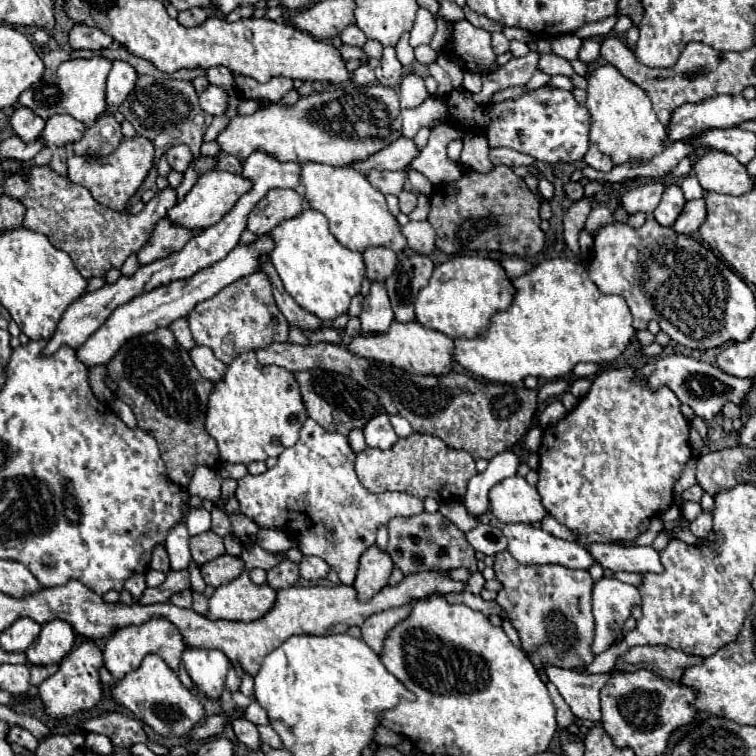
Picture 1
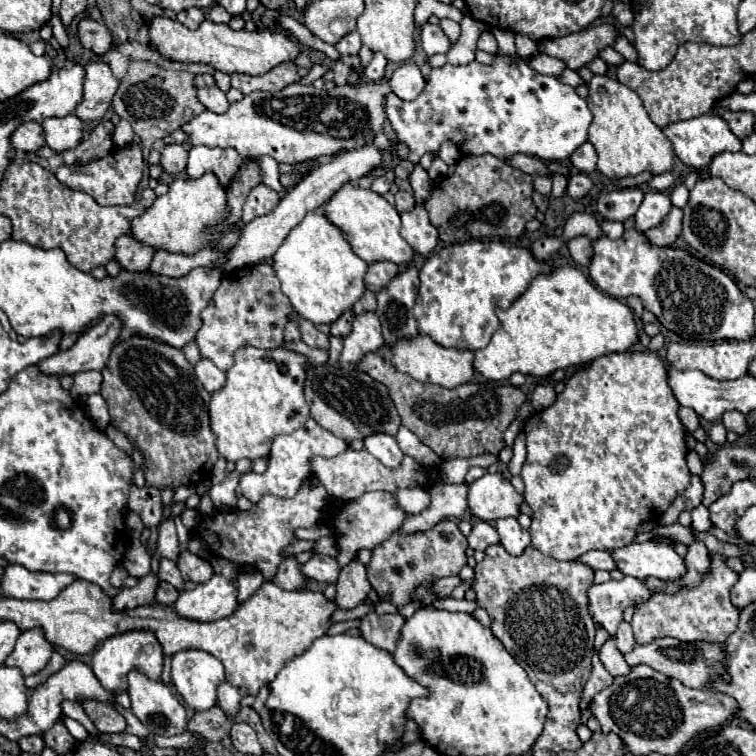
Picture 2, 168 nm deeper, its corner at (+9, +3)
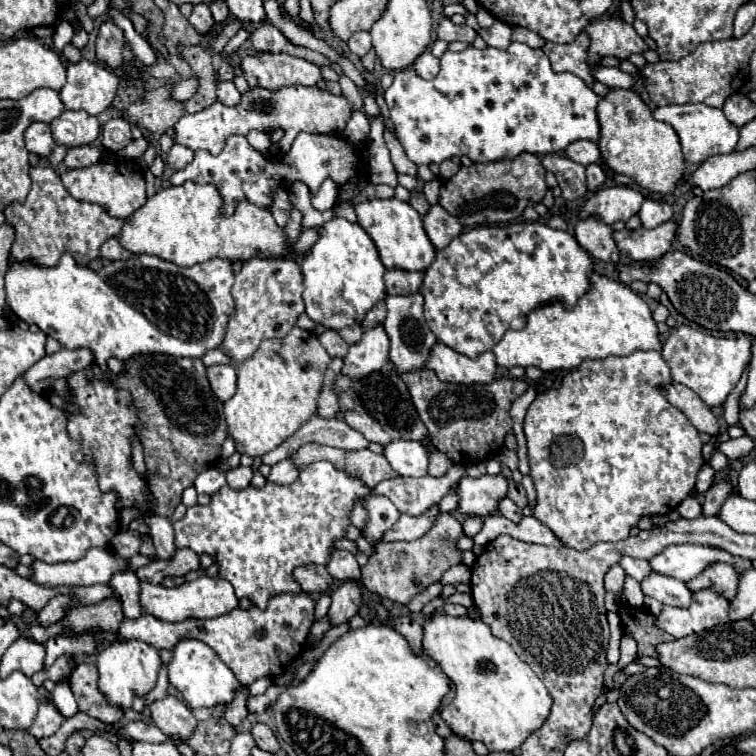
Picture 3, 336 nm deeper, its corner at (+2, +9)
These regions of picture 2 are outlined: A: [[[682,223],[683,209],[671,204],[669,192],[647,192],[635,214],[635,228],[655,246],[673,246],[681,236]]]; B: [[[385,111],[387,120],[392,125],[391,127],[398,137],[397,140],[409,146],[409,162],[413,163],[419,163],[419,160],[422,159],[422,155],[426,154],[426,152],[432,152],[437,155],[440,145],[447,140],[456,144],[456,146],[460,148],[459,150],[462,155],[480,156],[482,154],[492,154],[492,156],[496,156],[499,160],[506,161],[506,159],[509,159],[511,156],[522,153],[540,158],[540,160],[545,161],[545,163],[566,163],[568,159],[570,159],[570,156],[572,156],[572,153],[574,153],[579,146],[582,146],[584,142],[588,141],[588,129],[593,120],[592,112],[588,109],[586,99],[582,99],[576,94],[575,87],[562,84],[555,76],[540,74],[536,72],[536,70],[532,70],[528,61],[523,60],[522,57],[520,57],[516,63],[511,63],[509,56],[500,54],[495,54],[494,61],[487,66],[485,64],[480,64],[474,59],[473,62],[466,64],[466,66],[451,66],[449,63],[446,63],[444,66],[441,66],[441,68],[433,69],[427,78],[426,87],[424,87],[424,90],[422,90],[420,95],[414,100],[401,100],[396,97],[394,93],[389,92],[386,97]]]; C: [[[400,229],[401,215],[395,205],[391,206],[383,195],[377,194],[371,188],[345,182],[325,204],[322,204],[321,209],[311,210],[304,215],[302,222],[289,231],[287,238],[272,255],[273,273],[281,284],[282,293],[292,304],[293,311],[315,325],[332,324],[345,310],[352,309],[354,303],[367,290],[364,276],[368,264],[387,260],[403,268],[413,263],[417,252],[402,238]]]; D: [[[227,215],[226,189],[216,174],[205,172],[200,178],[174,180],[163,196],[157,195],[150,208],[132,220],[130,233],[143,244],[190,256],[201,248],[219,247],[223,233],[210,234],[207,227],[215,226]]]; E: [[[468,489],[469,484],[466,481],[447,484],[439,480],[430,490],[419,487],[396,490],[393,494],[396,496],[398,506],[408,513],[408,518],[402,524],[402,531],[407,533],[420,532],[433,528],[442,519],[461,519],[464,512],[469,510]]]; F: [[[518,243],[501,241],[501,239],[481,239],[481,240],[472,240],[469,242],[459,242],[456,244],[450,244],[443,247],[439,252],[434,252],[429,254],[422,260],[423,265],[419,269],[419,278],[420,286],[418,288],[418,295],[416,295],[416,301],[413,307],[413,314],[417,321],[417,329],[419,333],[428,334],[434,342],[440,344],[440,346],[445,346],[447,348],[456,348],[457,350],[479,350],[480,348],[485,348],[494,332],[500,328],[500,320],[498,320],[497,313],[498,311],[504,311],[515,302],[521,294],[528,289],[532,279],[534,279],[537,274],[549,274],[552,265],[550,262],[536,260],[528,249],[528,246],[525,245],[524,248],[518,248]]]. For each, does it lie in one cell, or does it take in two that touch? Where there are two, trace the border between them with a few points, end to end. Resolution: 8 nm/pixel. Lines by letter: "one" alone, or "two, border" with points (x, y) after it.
A: two, border (673, 206), (661, 221), (644, 232)
B: one
C: two, border (321, 209), (323, 214), (341, 231), (343, 238), (350, 248), (368, 263)
D: one
E: two, border (429, 490), (429, 505), (420, 513), (408, 515)
F: one

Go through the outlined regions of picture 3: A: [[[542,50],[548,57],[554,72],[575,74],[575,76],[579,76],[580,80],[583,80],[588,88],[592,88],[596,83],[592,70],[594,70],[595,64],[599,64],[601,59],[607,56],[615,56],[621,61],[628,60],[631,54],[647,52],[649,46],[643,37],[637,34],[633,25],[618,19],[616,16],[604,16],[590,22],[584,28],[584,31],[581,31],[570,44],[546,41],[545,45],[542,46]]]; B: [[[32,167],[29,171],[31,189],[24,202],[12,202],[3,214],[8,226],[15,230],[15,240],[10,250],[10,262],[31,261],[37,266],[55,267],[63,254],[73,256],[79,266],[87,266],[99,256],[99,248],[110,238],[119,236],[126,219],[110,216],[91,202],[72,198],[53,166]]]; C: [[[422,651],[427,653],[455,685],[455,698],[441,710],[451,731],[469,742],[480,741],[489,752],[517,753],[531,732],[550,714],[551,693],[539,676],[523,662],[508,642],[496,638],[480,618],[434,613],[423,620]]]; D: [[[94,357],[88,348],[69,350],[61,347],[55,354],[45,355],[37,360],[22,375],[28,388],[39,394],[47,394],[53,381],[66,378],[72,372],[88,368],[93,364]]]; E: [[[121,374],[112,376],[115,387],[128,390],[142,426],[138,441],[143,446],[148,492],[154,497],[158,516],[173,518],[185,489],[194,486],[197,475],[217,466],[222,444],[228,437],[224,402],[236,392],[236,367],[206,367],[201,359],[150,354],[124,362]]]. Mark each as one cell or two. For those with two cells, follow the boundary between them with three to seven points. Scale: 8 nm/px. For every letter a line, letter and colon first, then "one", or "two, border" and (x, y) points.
A: two, border (584, 30), (589, 37), (587, 58), (594, 64)
B: one
C: one
D: one
E: two, border (207, 367), (206, 376), (210, 389), (215, 397), (223, 403)

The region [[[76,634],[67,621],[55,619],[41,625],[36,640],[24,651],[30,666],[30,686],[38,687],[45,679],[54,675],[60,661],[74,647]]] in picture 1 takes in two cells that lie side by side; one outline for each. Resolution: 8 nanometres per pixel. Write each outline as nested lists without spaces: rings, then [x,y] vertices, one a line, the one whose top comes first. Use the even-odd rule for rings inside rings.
[[[55,619],[41,625],[36,640],[24,651],[28,666],[60,664],[74,647],[76,634],[67,621]]]
[[[60,664],[46,666],[30,666],[30,686],[38,687],[45,679],[54,675],[59,669]]]

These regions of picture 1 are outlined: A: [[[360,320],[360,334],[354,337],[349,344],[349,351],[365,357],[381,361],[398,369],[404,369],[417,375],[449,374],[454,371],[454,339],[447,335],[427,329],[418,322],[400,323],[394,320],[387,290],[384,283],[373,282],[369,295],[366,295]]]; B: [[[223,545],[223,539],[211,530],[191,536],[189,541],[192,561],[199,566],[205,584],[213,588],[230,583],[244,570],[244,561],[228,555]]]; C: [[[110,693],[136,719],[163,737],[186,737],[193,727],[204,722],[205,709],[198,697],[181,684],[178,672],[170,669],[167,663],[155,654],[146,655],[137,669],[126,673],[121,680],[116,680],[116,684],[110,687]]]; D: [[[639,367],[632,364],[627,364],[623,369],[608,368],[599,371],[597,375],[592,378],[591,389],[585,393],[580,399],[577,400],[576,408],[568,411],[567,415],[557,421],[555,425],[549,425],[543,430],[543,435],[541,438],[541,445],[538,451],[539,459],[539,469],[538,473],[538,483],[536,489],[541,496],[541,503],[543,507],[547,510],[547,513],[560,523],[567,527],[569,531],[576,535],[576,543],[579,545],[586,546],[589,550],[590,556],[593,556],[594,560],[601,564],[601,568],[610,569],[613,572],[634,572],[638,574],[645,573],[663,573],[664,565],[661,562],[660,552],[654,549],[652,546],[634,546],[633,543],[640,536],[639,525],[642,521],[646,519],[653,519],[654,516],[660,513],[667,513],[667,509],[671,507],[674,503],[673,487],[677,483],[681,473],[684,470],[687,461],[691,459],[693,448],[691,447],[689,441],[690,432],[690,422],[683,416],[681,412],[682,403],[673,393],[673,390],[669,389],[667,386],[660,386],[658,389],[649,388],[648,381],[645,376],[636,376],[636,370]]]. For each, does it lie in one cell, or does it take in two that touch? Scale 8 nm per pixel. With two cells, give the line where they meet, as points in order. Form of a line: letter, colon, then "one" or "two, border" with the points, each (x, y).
A: two, border (394, 320), (384, 333), (368, 336), (359, 334)
B: two, border (225, 551), (223, 554), (207, 560), (199, 566)
C: one
D: two, border (632, 544), (621, 545), (618, 543), (591, 541), (586, 546)

